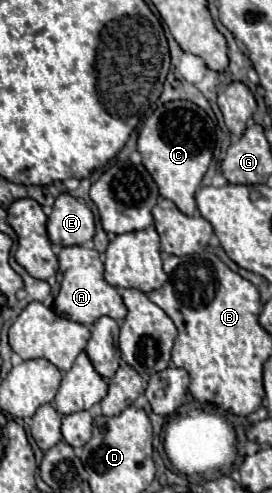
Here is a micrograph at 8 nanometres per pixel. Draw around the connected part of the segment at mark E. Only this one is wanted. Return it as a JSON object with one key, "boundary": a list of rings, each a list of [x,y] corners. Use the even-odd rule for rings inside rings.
{"boundary":[[[62,193],[54,203],[46,227],[54,247],[84,245],[94,237],[94,213],[86,203],[70,193]]]}

